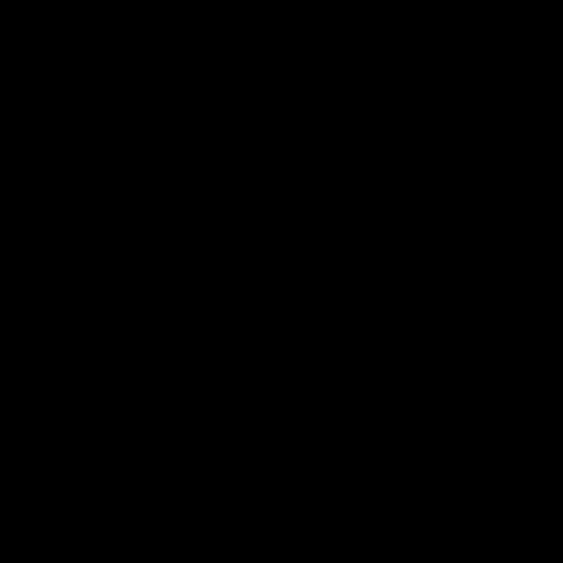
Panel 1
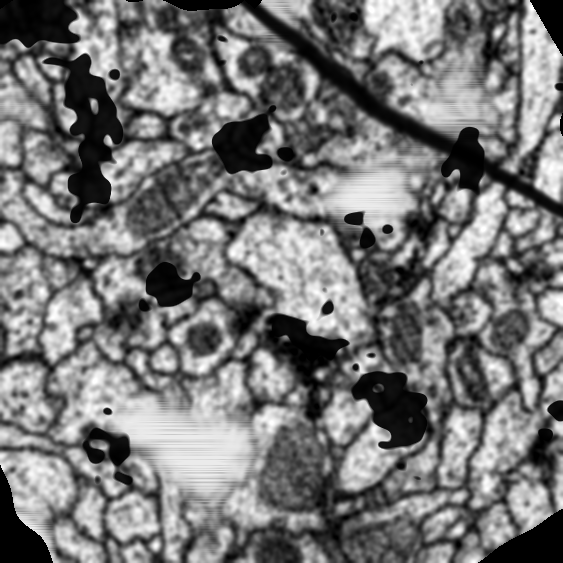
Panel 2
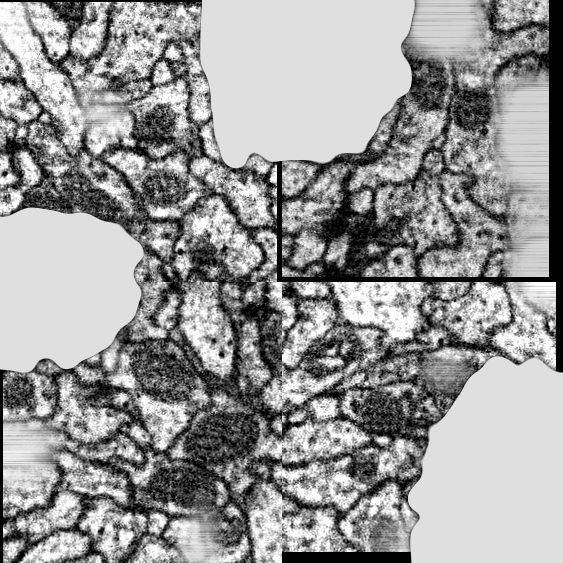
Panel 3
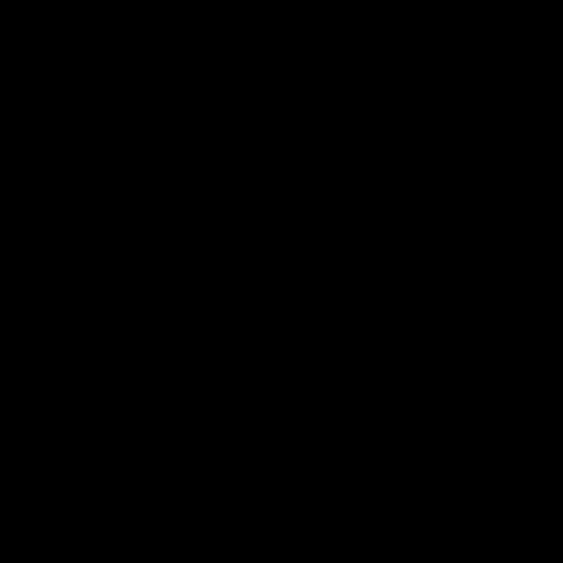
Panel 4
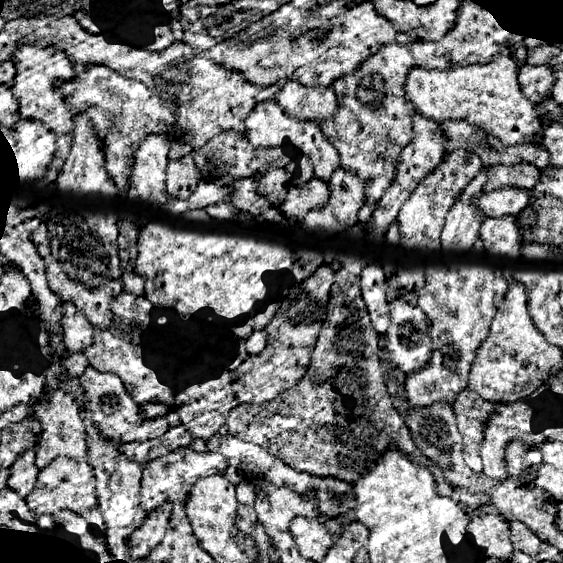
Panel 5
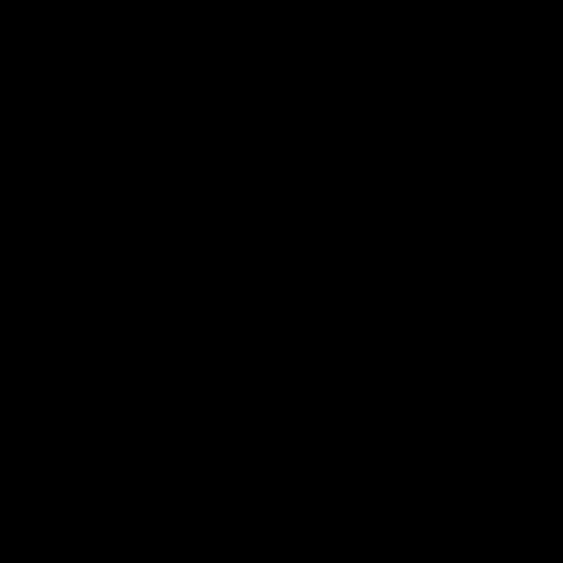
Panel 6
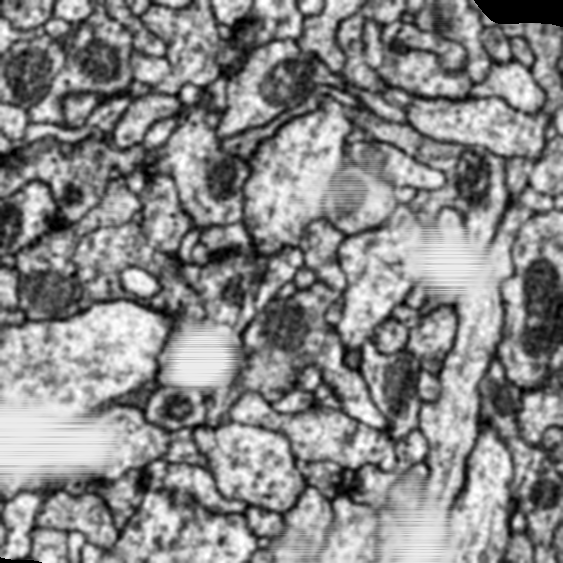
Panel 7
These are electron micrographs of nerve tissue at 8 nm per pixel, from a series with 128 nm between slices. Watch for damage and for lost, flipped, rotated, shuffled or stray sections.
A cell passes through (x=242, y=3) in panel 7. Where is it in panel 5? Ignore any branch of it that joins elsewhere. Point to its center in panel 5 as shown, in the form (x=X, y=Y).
(x=11, y=291)

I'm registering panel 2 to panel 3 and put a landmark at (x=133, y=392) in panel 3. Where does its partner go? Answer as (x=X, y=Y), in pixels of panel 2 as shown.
(x=263, y=444)

